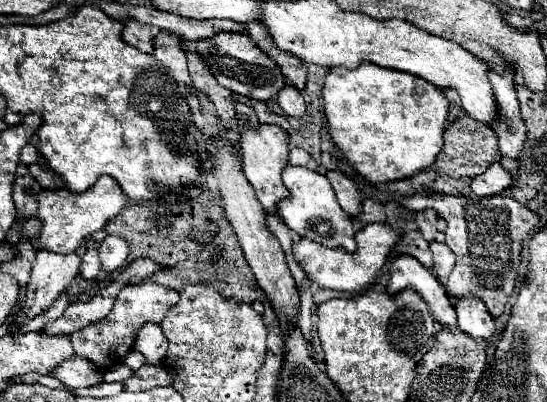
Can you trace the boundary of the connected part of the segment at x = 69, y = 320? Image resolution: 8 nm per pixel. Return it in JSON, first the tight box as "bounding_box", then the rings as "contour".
{"bounding_box":[43,287,115,335],"contour":[[[103,287],[97,295],[93,295],[85,303],[81,301],[69,303],[65,313],[59,319],[49,321],[43,331],[47,335],[71,335],[73,331],[79,331],[81,327],[97,323],[99,319],[107,317],[115,299],[105,299],[105,293],[107,293],[107,287]]]}

